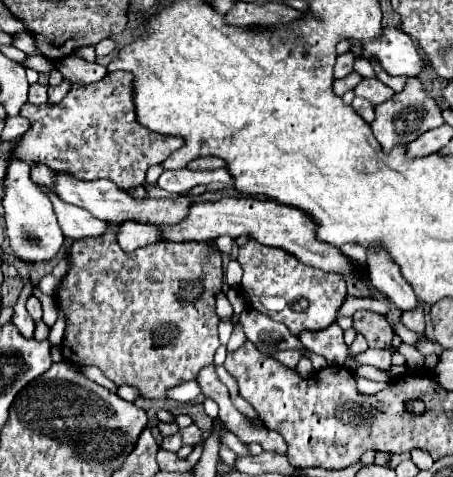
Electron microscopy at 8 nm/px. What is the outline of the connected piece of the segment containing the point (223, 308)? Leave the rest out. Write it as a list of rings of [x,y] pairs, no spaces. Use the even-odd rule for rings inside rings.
[[[224,292],[219,293],[217,296],[216,313],[220,319],[231,318],[234,314],[233,308]]]

